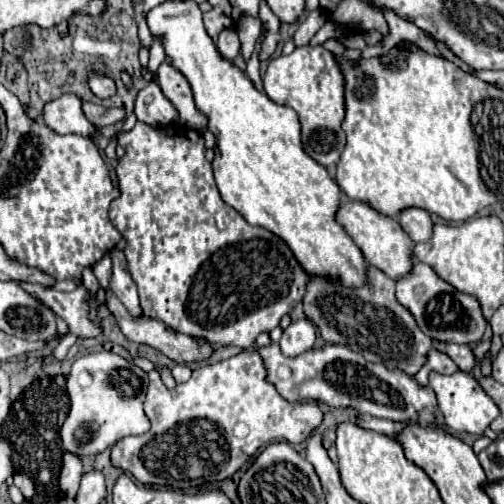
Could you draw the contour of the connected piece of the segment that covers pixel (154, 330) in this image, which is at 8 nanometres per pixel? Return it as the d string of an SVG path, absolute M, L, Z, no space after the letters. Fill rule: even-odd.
M107 293L107 307L109 307L109 311L115 315L119 329L123 331L123 335L125 335L129 341L151 345L151 347L155 347L157 351L161 351L163 355L167 355L169 359L173 359L173 361L179 363L179 365L197 363L197 361L209 359L209 357L215 353L215 347L213 347L209 341L205 341L205 339L197 339L197 337L191 337L191 335L185 335L185 333L177 333L175 329L167 327L163 321L151 319L151 317L147 317L147 315L133 317L133 315L123 307L123 303L119 303L119 299L115 299L113 293L111 293L111 295Z

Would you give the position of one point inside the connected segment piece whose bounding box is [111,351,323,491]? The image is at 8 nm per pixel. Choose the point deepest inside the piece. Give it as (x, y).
(201, 432)

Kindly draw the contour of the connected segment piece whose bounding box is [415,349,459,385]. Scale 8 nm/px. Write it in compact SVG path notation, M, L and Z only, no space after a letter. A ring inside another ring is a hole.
M431 349L431 355L427 359L427 363L423 365L423 371L419 371L419 375L415 375L415 379L419 381L419 385L427 385L427 377L431 371L437 371L437 373L455 373L459 367L455 365L455 361L443 353L443 351L437 351L437 349Z

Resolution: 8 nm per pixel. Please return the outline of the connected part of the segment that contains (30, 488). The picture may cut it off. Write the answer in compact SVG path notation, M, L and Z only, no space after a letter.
M15 475L15 485L21 489L21 493L23 493L25 499L31 499L31 497L35 495L35 486L29 477L25 477L25 475Z

